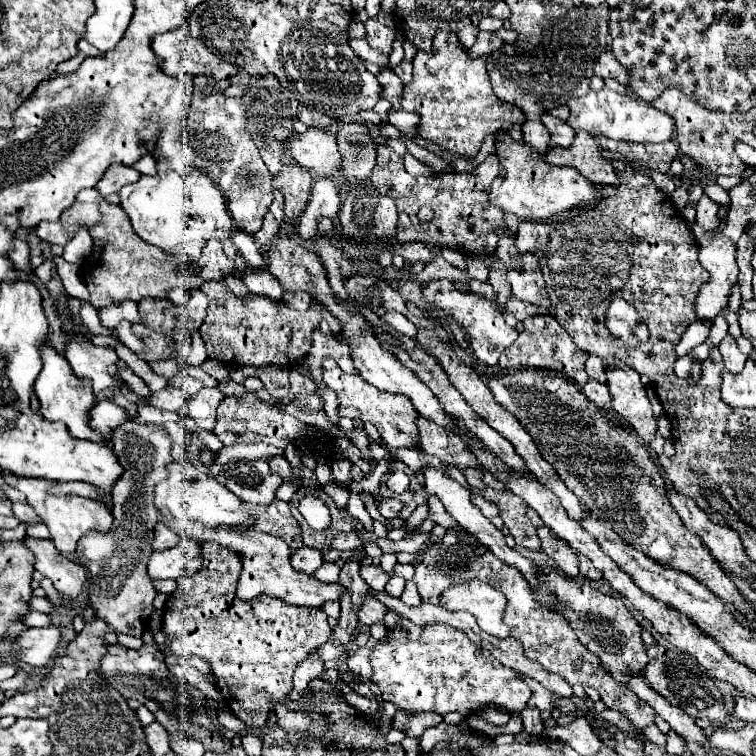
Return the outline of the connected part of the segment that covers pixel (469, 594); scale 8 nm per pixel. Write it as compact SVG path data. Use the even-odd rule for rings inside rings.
M465 582L461 586L451 586L441 598L441 606L453 612L471 612L481 630L499 638L511 636L509 626L503 622L505 602L505 596L485 582Z

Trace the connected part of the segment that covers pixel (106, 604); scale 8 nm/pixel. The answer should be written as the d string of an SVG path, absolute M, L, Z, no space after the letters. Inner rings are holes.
M123 422L111 442L125 470L113 488L115 522L105 534L89 532L83 536L77 546L77 556L89 570L89 606L95 614L117 632L141 638L157 594L153 580L147 574L147 560L153 552L153 528L159 522L159 512L153 504L153 488L167 478L165 466L171 462L173 440L163 426Z

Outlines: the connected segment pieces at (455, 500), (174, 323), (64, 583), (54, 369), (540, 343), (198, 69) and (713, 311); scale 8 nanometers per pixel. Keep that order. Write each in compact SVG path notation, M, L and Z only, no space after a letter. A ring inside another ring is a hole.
M423 466L423 470L425 470L425 490L427 490L427 494L439 498L439 500L443 502L445 510L447 510L463 528L467 528L483 546L487 546L499 560L503 560L503 562L509 564L509 566L515 566L531 584L537 584L537 574L533 572L533 570L535 570L535 564L533 564L529 558L523 558L519 552L511 550L511 548L505 544L505 536L501 534L501 530L495 528L495 526L491 524L491 520L487 520L487 518L481 514L481 510L471 502L469 492L467 492L461 484L457 484L457 482L451 480L451 478L447 478L441 470L437 470L437 468L433 468L433 466Z
M195 290L183 306L175 306L169 300L143 298L143 302L137 302L137 310L141 310L141 324L173 338L173 330L179 328L185 328L191 334L199 330L207 316L207 296Z
M27 536L23 542L35 554L35 562L33 562L35 570L39 570L43 576L47 576L61 594L65 594L67 598L73 600L81 592L81 586L87 580L85 568L71 562L61 552L57 552L49 538L39 540L39 538Z
M49 340L41 346L41 360L43 360L43 370L37 376L35 382L35 394L41 402L41 414L51 420L51 422L65 422L69 432L75 438L83 438L83 440L93 440L99 442L103 440L95 430L89 428L89 410L93 406L93 390L89 390L89 382L85 382L83 378L77 378L69 366L69 362L57 354L57 350L53 350L53 346L49 346Z
M531 316L523 320L523 330L519 332L517 340L500 356L499 370L519 370L525 366L547 368L547 370L557 370L567 378L573 378L577 386L583 386L581 380L585 380L587 376L585 360L587 352L575 346L573 338L559 326L559 322L553 316Z
M181 24L177 30L171 30L171 32L165 32L165 34L157 34L153 36L151 40L151 50L155 52L155 56L161 60L161 68L169 74L169 76L177 76L179 72L185 72L185 74L195 74L195 76L205 76L209 80L215 80L215 82L221 82L221 80L227 80L231 76L237 74L237 66L217 58L201 40L193 38L191 32L189 32L189 24Z
M713 236L713 238L701 238L699 240L699 262L701 266L709 272L709 282L705 282L705 286L701 286L699 294L697 294L697 302L695 302L695 320L699 322L713 322L717 314L729 316L729 296L731 296L731 288L737 284L737 262L735 262L735 242L723 236Z

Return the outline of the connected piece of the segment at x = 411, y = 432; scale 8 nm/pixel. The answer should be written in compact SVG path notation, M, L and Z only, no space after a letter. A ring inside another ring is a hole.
M327 358L323 362L323 382L327 386L331 386L335 390L335 394L337 394L339 416L359 418L363 422L371 422L391 450L395 450L395 448L411 448L417 442L417 426L415 426L417 410L409 402L409 398L405 398L403 394L381 392L373 384L365 382L361 376L345 374L337 366L337 362L333 358Z

